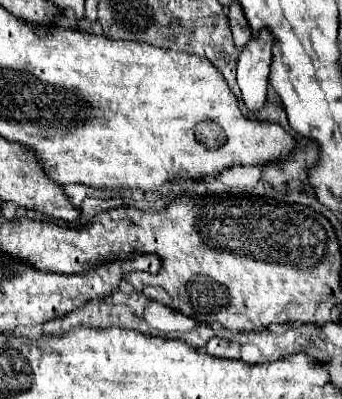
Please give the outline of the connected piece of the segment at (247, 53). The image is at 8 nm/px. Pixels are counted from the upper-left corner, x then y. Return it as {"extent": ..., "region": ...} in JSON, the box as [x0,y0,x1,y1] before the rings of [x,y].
{"extent":[237,30,273,112],"region":[[[263,30],[259,38],[251,38],[239,54],[237,84],[241,88],[241,100],[249,112],[257,112],[267,102],[267,78],[271,68],[271,44],[273,36]]]}

